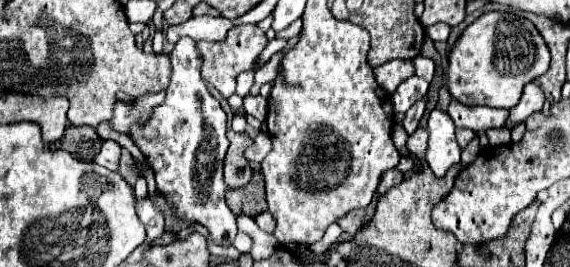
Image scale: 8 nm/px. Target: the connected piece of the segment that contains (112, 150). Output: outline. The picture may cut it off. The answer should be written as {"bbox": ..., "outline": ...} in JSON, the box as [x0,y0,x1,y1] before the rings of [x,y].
{"bbox":[93,141,121,171],"outline":[[[105,141],[101,151],[99,151],[99,155],[95,155],[93,161],[103,165],[103,167],[107,167],[107,169],[111,169],[111,171],[117,171],[117,167],[119,167],[119,153],[121,153],[119,143]]]}

